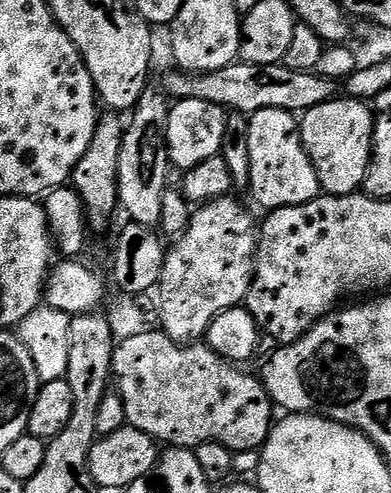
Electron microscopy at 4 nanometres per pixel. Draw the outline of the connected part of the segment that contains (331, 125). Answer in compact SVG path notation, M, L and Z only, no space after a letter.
M336 98L333 100L326 100L321 106L313 106L307 112L302 113L301 123L299 125L299 132L303 136L303 145L309 154L309 158L313 162L313 166L317 170L317 178L319 179L319 187L326 195L329 196L350 196L358 193L363 187L363 179L367 177L367 167L371 161L371 139L373 138L373 130L375 129L375 118L372 109L368 107L364 101L350 98Z

